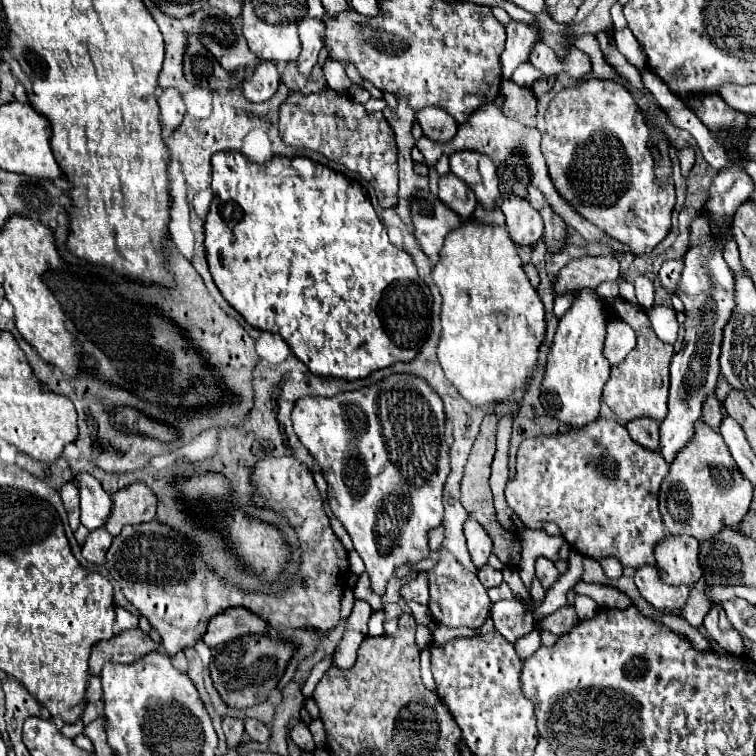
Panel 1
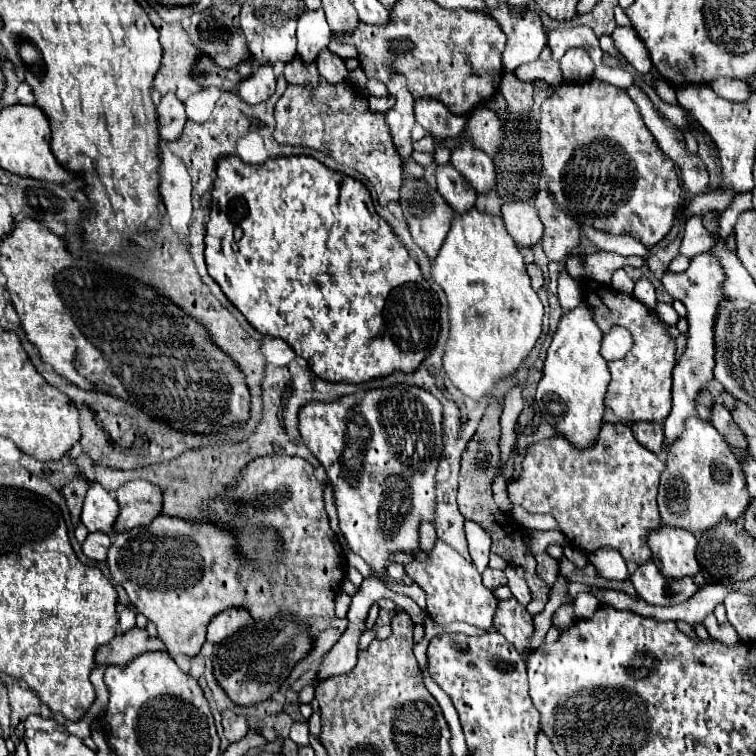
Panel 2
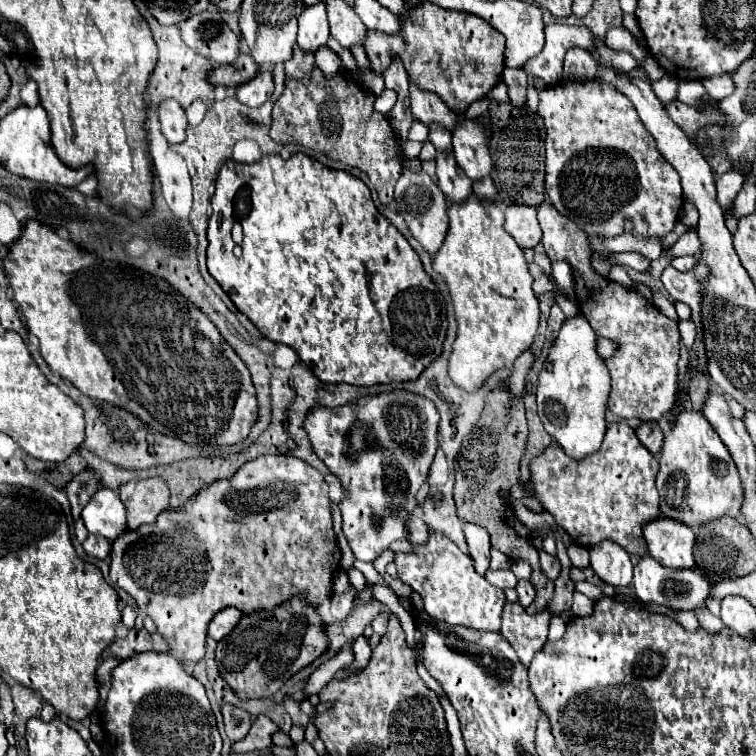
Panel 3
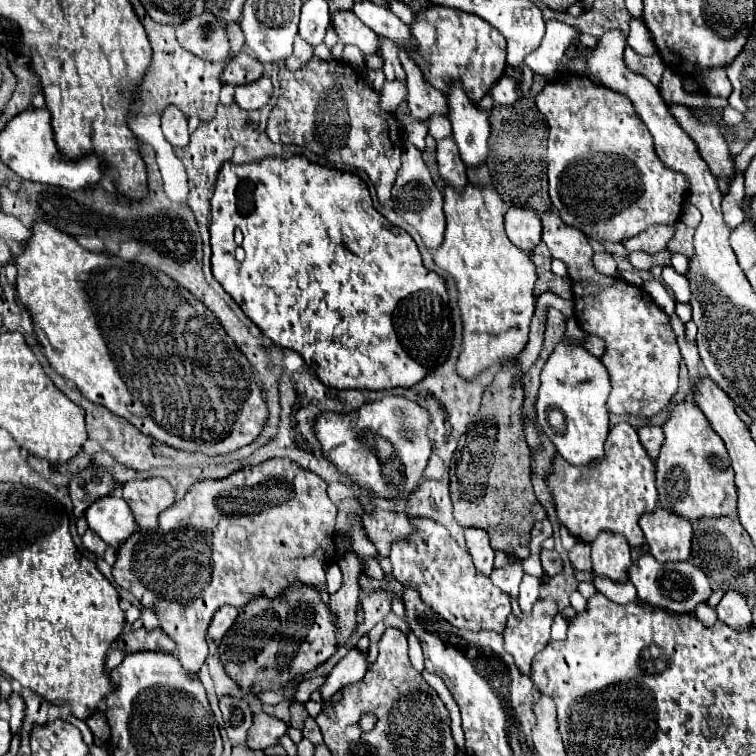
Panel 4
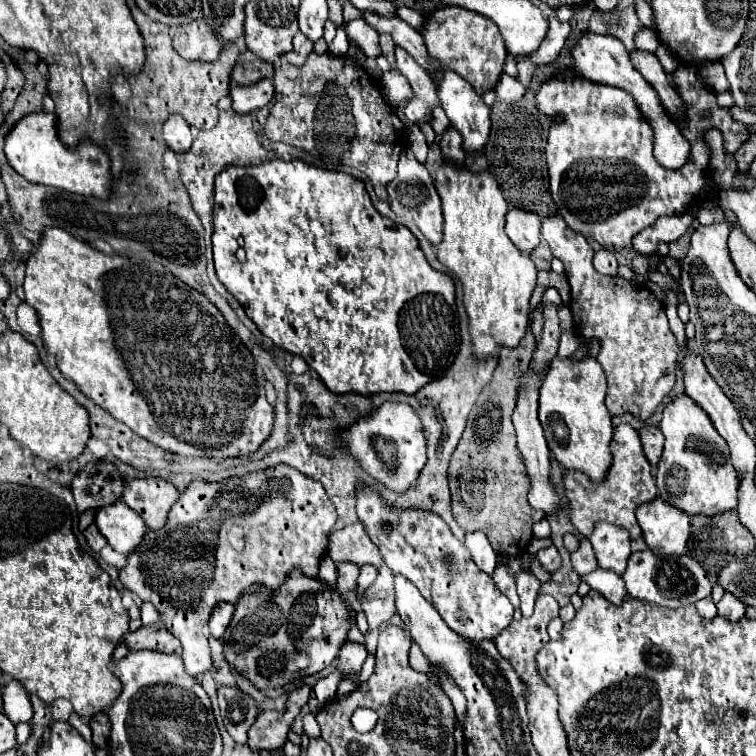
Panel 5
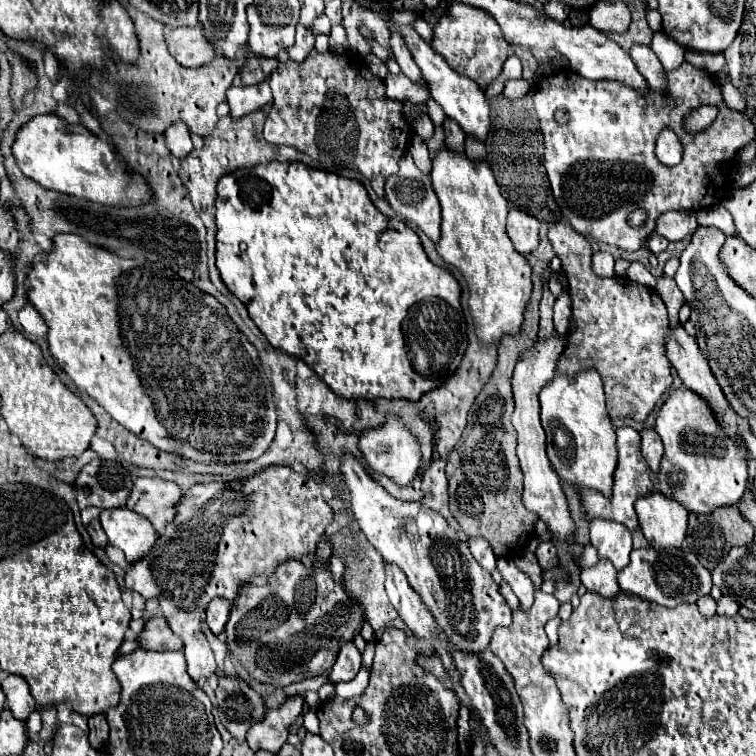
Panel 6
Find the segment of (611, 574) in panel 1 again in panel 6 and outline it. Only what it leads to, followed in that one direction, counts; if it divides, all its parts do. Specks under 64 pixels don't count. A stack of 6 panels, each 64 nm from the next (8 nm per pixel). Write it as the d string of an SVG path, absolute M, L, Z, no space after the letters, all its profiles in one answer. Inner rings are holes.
M610 520L590 522L590 544L598 550L602 560L610 560L616 570L628 564L628 554L632 550L632 534L626 526Z

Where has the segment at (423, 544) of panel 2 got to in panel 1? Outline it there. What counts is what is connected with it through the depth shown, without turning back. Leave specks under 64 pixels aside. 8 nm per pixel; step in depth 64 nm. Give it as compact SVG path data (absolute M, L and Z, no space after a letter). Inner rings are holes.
M438 526L438 528L434 528L434 530L428 532L430 550L440 550L442 548L442 542L444 542L444 526Z

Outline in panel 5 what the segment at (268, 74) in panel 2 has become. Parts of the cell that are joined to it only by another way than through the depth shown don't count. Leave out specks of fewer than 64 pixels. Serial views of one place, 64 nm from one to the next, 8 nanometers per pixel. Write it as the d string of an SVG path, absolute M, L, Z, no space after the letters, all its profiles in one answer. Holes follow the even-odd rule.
M260 80L250 86L230 86L232 108L240 114L248 114L264 108L274 96L274 84L270 80Z

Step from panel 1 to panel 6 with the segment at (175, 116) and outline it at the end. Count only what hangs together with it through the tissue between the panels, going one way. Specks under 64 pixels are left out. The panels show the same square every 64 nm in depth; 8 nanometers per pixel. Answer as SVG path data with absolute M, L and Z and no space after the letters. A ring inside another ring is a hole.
M176 122L176 124L168 126L164 132L164 138L166 138L166 146L172 152L172 156L182 158L182 156L190 154L192 140L190 140L190 130L184 122Z

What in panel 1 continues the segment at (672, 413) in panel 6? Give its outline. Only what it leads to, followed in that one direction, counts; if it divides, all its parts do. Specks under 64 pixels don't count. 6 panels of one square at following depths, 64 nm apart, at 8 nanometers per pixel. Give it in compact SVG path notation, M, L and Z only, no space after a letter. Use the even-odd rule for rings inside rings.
M702 420L696 422L696 436L682 448L670 464L670 474L660 486L660 512L670 534L688 534L696 540L710 540L722 528L738 526L748 514L752 484L736 468L722 436L710 430Z

